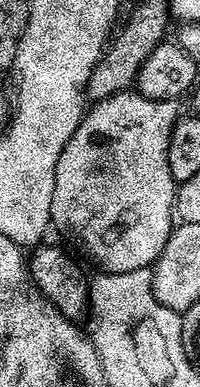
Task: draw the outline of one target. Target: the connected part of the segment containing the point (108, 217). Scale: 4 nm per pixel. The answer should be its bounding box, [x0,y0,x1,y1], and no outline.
[51,90,179,275]

